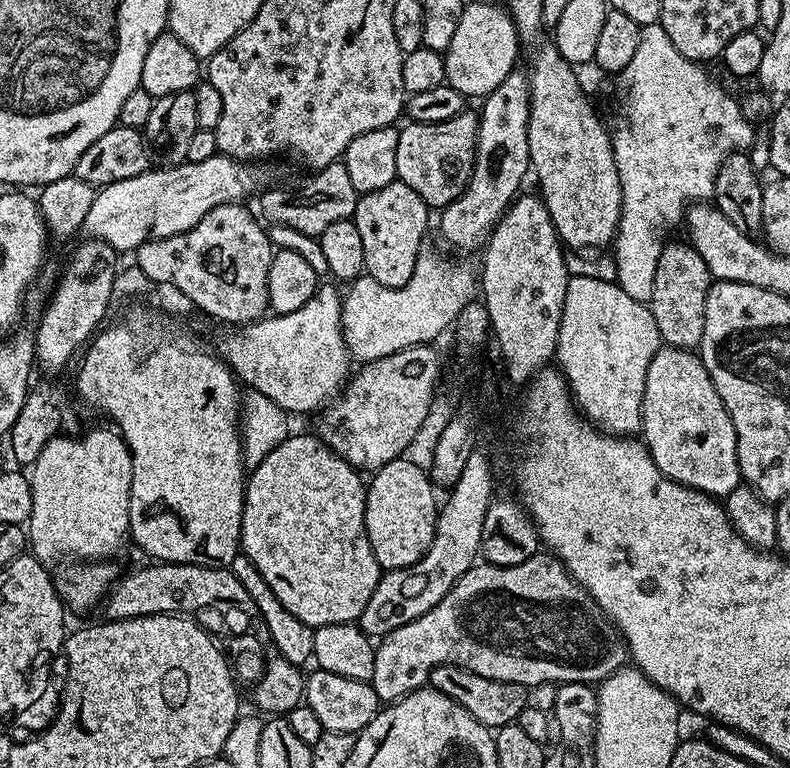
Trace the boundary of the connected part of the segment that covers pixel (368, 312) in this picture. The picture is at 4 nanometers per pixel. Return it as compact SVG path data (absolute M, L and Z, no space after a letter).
M421 250L418 262L414 266L414 274L406 286L391 288L382 286L382 282L374 282L366 274L347 285L340 306L340 329L348 347L349 357L356 362L367 362L386 358L390 354L398 354L398 350L413 348L419 344L431 345L444 331L455 325L456 319L462 314L464 307L470 303L478 292L478 276L464 264L455 264L452 260L443 260L436 252Z

